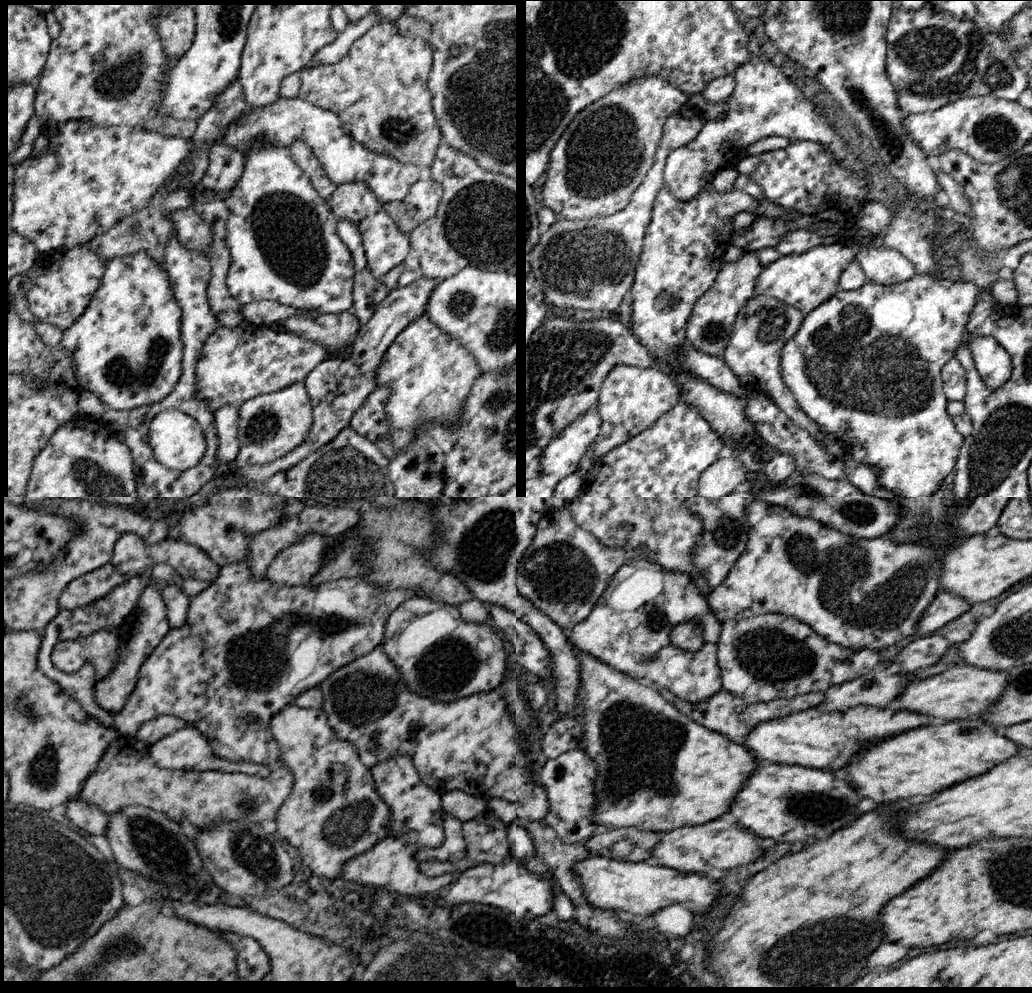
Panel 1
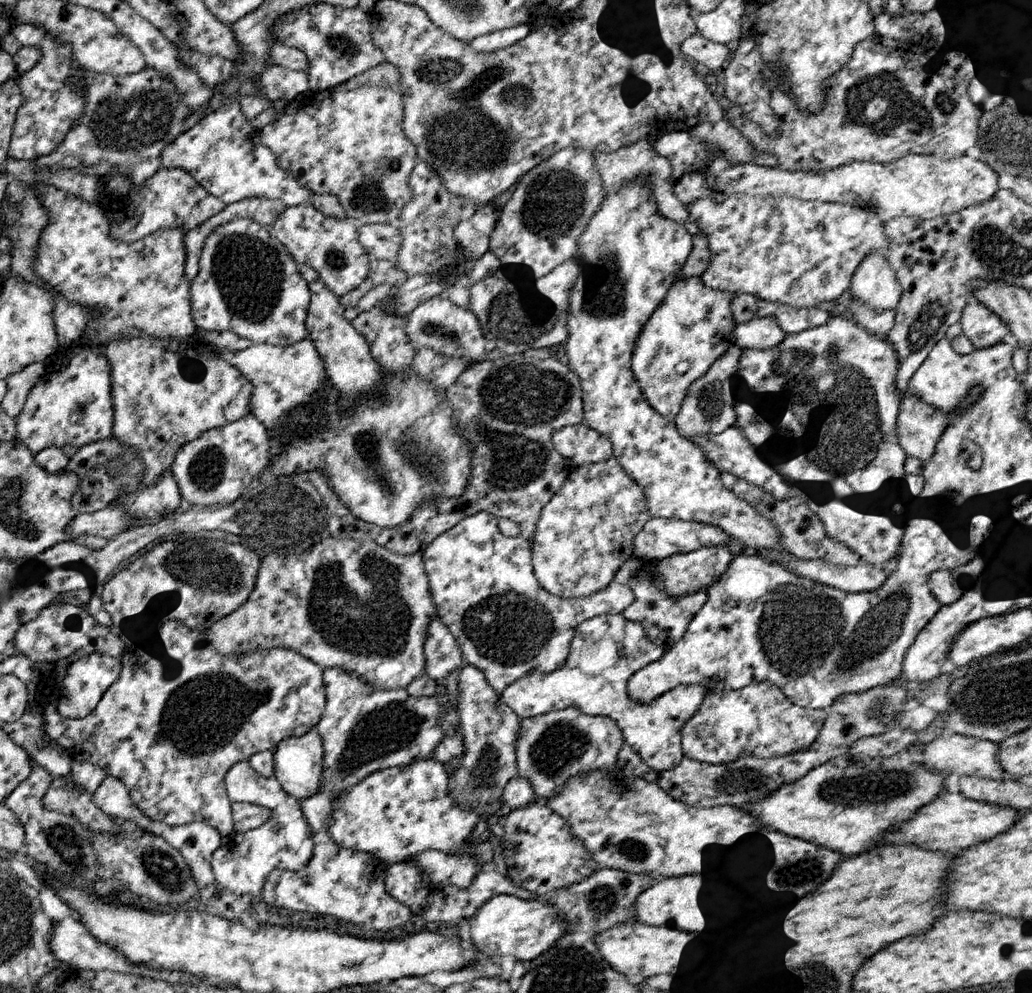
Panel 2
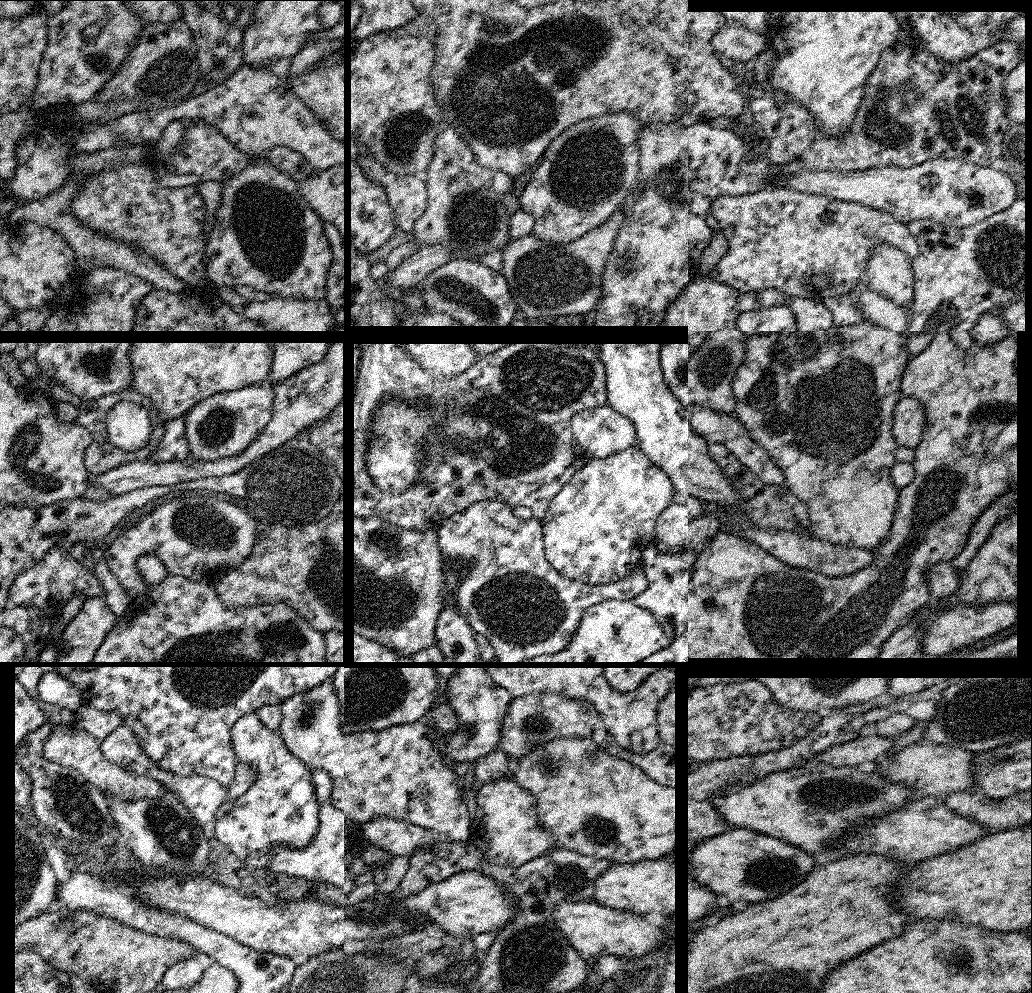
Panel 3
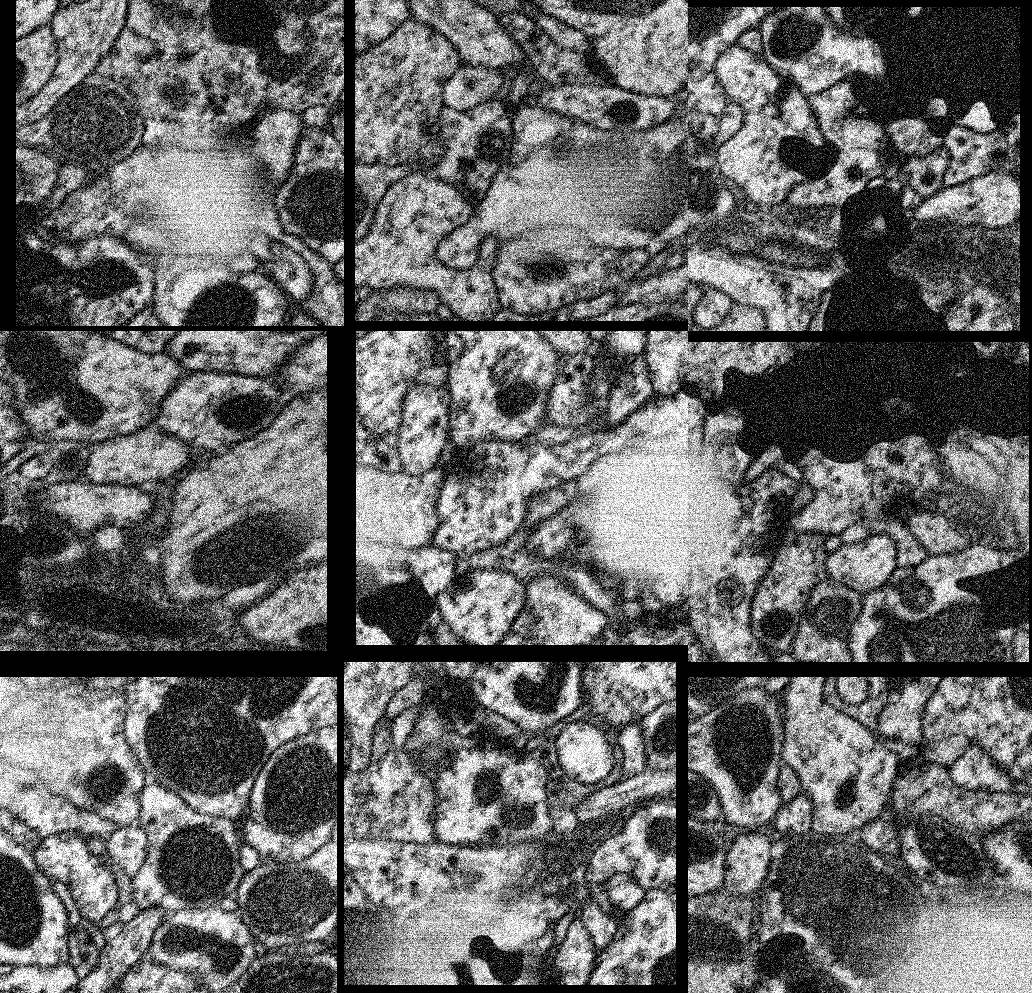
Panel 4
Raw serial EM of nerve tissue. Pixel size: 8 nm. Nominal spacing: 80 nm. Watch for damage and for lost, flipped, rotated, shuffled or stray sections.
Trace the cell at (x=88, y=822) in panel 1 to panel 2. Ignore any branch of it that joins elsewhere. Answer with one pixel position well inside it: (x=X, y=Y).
(x=0, y=826)

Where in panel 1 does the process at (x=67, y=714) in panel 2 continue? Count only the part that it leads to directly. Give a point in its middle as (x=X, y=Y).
(x=140, y=633)

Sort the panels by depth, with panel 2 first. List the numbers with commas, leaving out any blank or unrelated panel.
2, 3, 4, 1

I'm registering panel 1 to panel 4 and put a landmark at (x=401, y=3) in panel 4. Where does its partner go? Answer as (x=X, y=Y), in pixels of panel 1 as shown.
(x=662, y=391)

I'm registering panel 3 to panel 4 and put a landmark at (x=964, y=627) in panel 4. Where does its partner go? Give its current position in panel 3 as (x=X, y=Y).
(x=848, y=392)

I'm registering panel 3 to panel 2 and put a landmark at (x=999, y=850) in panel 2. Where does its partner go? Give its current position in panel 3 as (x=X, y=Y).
(x=984, y=864)

